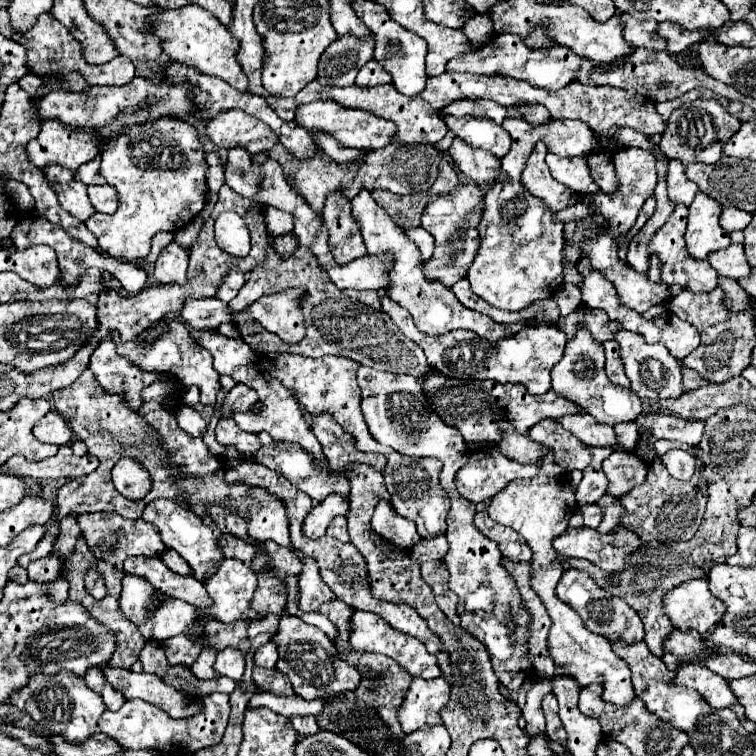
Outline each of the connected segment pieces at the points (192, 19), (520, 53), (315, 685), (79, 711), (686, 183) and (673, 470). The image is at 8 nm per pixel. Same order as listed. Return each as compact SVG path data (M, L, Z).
M177 7L177 9L161 9L159 13L149 15L145 19L145 29L151 35L157 35L161 41L163 53L177 63L185 63L189 67L197 67L205 75L219 77L227 81L231 87L237 87L239 91L247 91L247 75L243 73L241 65L235 59L237 53L237 39L229 33L227 27L223 27L209 11L201 7Z
M501 33L497 35L489 45L463 53L447 63L447 73L477 73L477 75L503 75L503 77L515 77L521 81L527 81L533 87L541 87L547 91L557 91L565 87L573 77L575 71L579 69L581 59L573 51L561 45L553 45L547 49L529 49L523 45L519 35L511 33Z
M281 615L277 633L271 637L277 645L279 661L275 669L285 673L291 679L295 693L303 699L327 699L345 689L355 689L359 685L361 675L347 665L343 659L337 657L337 651L331 639L313 625L307 625L303 619L293 619L293 615Z
M61 671L51 677L31 675L27 687L23 687L21 691L13 691L11 703L21 711L29 713L35 723L47 729L49 735L65 735L69 743L81 743L89 739L89 735L97 733L97 719L107 709L101 695L87 689L83 679L69 671Z
M669 161L667 165L667 193L671 203L689 205L699 191L693 181L685 177L685 165L681 161Z
M671 449L667 451L661 461L665 463L665 467L669 469L669 473L675 477L675 479L683 479L687 481L689 475L693 475L695 471L695 457L689 455L687 451L681 451L681 449Z

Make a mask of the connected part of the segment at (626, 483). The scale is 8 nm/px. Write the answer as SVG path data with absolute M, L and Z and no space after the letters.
M613 451L603 461L603 471L609 479L607 493L613 497L621 497L631 491L631 487L641 485L647 475L647 465L633 453Z

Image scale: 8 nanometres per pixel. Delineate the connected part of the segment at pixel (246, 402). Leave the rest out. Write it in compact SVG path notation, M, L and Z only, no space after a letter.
M237 383L223 399L223 403L217 407L221 417L231 417L233 411L249 411L249 407L255 403L257 399L257 391L253 391L251 387Z

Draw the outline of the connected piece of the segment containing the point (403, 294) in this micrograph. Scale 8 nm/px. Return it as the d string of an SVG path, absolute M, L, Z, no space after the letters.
M361 189L355 195L355 199L351 201L351 215L361 227L361 235L363 235L367 253L369 255L391 255L393 267L389 269L389 287L385 289L385 295L389 295L389 299L393 299L397 305L401 305L403 309L407 309L411 313L419 331L423 331L427 335L443 335L451 329L471 329L479 337L489 339L493 345L499 339L511 335L509 331L505 331L503 325L497 325L491 317L481 315L477 311L469 311L463 303L459 303L459 299L453 295L453 291L449 287L445 287L443 283L425 279L425 273L421 271L421 263L423 263L421 251L417 251L417 245L411 243L407 239L407 235L391 221L391 217L375 203L375 199L371 197L369 191Z

